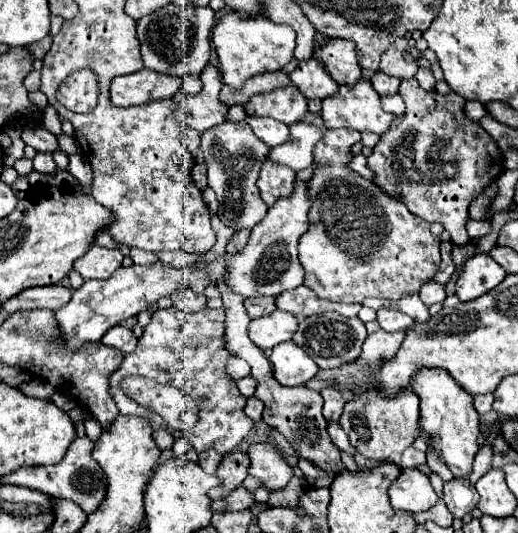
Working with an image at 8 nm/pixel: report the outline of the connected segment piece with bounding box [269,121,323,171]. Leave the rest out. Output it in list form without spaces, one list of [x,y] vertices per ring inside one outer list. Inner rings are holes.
[[[301,121],[291,125],[289,129],[289,141],[273,147],[269,151],[269,157],[279,165],[287,165],[295,171],[301,171],[313,163],[313,149],[323,139],[323,131],[315,129],[315,125],[301,125]]]

